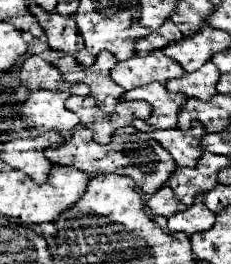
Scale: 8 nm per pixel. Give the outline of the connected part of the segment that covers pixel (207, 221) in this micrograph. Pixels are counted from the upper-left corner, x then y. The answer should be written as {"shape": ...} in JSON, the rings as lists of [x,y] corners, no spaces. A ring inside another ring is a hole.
{"shape":[[[197,195],[191,207],[185,211],[179,211],[167,219],[169,231],[183,231],[187,235],[193,235],[197,231],[205,231],[215,223],[215,215],[203,205],[203,197]]]}

